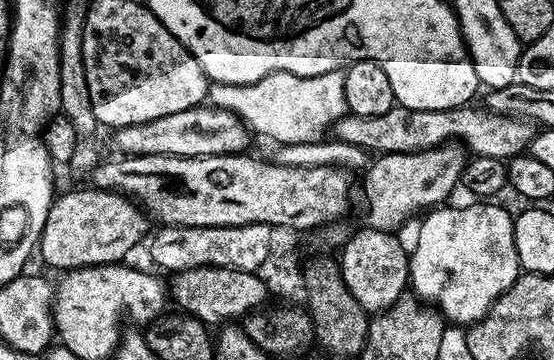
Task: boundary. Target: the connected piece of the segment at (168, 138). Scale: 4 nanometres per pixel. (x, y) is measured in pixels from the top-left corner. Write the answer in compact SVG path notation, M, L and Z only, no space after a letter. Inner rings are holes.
M201 104L174 112L170 116L158 116L158 120L150 120L142 124L133 126L121 126L115 131L116 146L120 149L119 153L124 156L134 154L173 154L183 158L201 158L202 156L214 156L215 154L238 154L249 149L248 137L250 131L244 125L243 120L237 114L231 114L228 110L217 110L211 104Z

